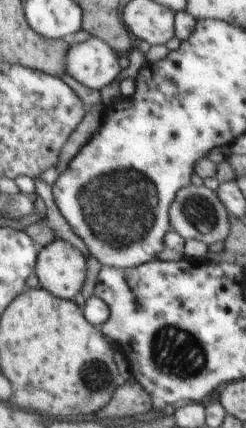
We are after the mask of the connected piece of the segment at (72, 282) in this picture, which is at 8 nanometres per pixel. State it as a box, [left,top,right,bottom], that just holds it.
[35,238,86,300]

